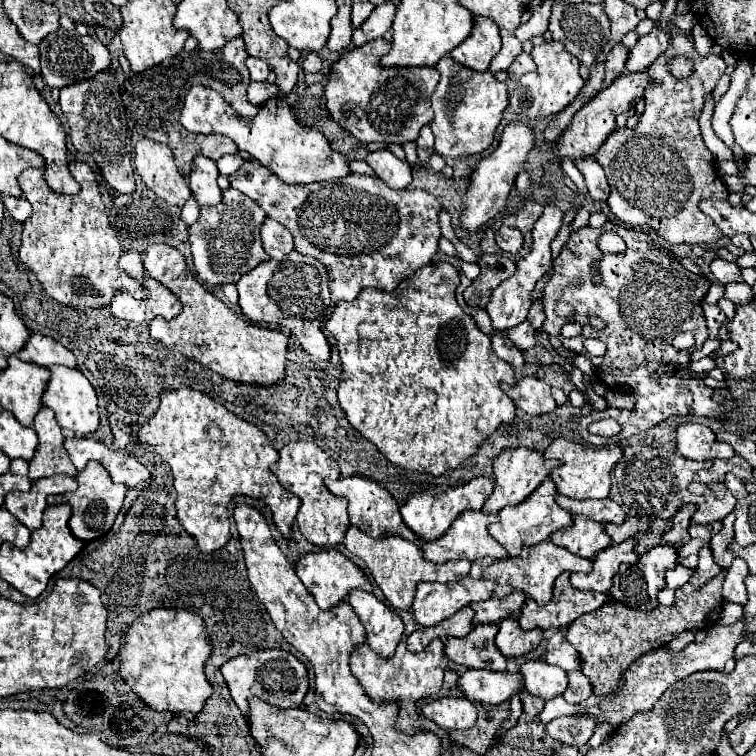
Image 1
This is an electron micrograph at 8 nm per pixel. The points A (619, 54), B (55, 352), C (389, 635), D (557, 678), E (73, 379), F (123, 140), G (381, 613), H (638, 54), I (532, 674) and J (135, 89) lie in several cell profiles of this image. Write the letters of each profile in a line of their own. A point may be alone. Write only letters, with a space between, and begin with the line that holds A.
A
B
C G
D I
E
F J
H

